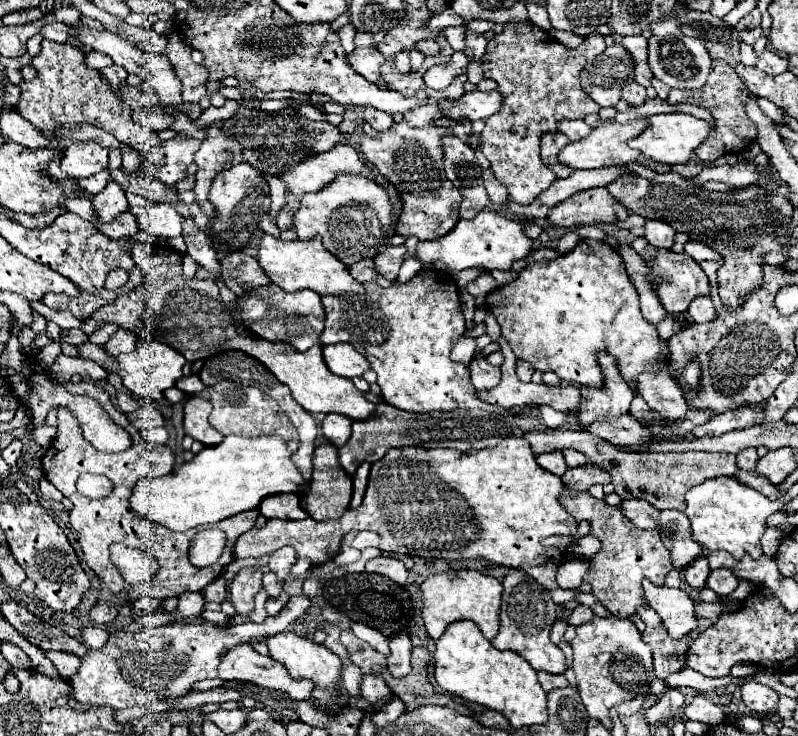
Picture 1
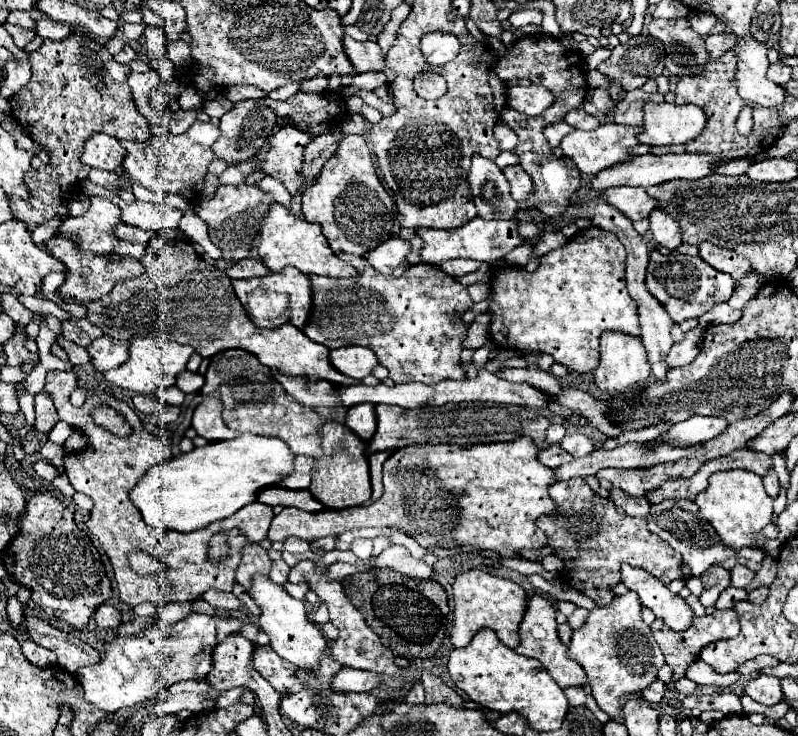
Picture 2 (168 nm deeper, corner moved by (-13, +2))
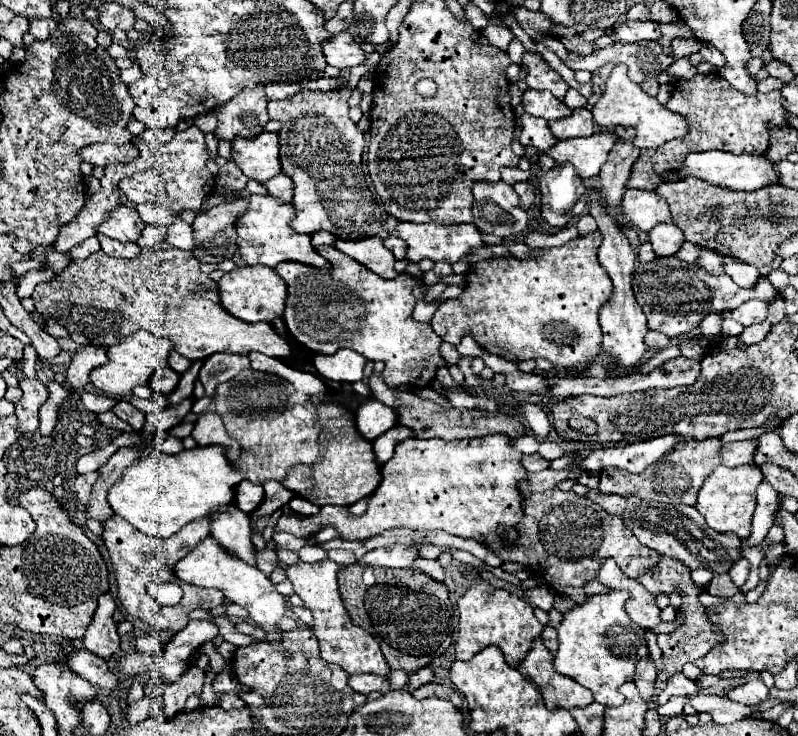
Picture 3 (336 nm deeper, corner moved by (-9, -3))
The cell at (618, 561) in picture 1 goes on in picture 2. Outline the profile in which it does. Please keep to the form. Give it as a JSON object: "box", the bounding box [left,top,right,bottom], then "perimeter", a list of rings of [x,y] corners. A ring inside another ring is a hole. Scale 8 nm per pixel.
{"box":[537,479,681,607],"perimeter":[[[583,479],[553,483],[549,495],[557,507],[549,515],[539,517],[537,527],[547,535],[547,547],[553,549],[553,555],[563,561],[563,567],[559,569],[563,581],[591,597],[597,607],[611,603],[615,597],[609,587],[619,583],[619,567],[623,561],[631,567],[645,569],[661,581],[681,577],[681,571],[677,571],[681,555],[677,555],[677,551],[673,551],[673,547],[669,547],[661,537],[649,533],[643,519],[629,517],[609,499],[595,495]]]}

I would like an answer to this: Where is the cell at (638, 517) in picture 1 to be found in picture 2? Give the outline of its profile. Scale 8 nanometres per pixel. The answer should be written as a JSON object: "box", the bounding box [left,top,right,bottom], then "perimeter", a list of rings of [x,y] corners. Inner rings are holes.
{"box":[609,487,649,519],"perimeter":[[[611,487],[609,499],[613,503],[617,503],[619,507],[623,507],[627,515],[641,517],[641,519],[645,519],[645,515],[649,515],[649,501],[645,497],[631,497],[625,491],[621,491],[619,487]]]}

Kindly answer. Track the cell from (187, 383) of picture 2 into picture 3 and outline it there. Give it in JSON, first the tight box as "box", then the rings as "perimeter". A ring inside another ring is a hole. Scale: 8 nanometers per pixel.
{"box":[151,368,181,396],"perimeter":[[[163,368],[161,372],[157,372],[157,374],[153,376],[151,386],[153,386],[157,392],[161,392],[161,394],[167,396],[167,394],[171,394],[171,392],[177,388],[179,380],[181,380],[181,374],[177,374],[177,372],[171,370],[171,368]]]}

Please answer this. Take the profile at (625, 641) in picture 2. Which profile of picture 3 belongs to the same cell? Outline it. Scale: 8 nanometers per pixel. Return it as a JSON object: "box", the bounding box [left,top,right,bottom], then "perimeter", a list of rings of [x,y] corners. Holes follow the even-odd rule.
{"box":[555,590,651,708],"perimeter":[[[623,590],[591,596],[583,606],[575,606],[571,612],[567,612],[563,624],[557,628],[559,650],[555,654],[555,670],[563,676],[571,676],[591,690],[595,702],[603,704],[605,708],[623,704],[625,696],[619,694],[619,686],[625,684],[625,680],[635,680],[637,664],[651,658],[645,630],[633,624],[625,612],[627,600],[629,592]]]}

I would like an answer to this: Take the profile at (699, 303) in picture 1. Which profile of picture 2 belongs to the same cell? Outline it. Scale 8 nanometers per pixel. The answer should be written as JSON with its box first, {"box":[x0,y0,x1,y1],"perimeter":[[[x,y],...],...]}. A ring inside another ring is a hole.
{"box":[699,303,741,327],"perimeter":[[[719,303],[699,319],[699,325],[707,327],[717,323],[735,323],[739,319],[741,319],[741,309],[733,309],[729,303]]]}

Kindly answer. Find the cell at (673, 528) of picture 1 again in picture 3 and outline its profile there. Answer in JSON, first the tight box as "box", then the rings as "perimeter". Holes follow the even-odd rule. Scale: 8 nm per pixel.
{"box":[623,496,741,574],"perimeter":[[[631,496],[627,498],[623,522],[633,530],[643,546],[653,548],[663,556],[673,556],[673,560],[681,560],[689,570],[705,568],[713,574],[727,574],[727,570],[741,558],[741,540],[737,536],[713,532],[713,528],[705,524],[705,518],[693,506],[653,504]]]}

